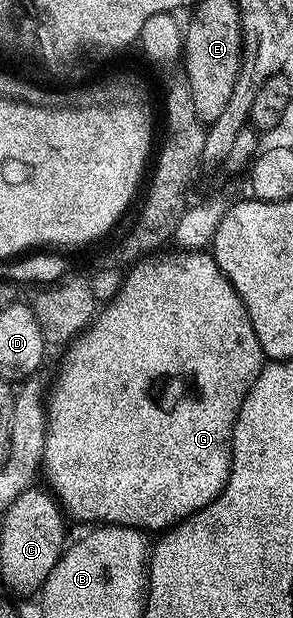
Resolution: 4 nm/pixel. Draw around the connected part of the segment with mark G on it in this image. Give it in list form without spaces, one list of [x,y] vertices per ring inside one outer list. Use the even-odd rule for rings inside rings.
[[[182,252],[179,258],[166,258],[163,262],[143,260],[125,275],[117,296],[105,307],[106,310],[95,317],[92,325],[77,339],[74,362],[62,370],[58,384],[48,394],[48,417],[46,420],[46,443],[44,444],[44,474],[50,477],[49,487],[56,495],[63,511],[82,522],[109,524],[112,526],[137,527],[142,532],[148,530],[165,531],[191,518],[198,510],[203,510],[226,487],[230,478],[232,461],[232,439],[234,425],[244,396],[254,383],[254,377],[264,365],[263,352],[258,347],[252,320],[240,300],[234,285],[220,272],[213,253]]]

